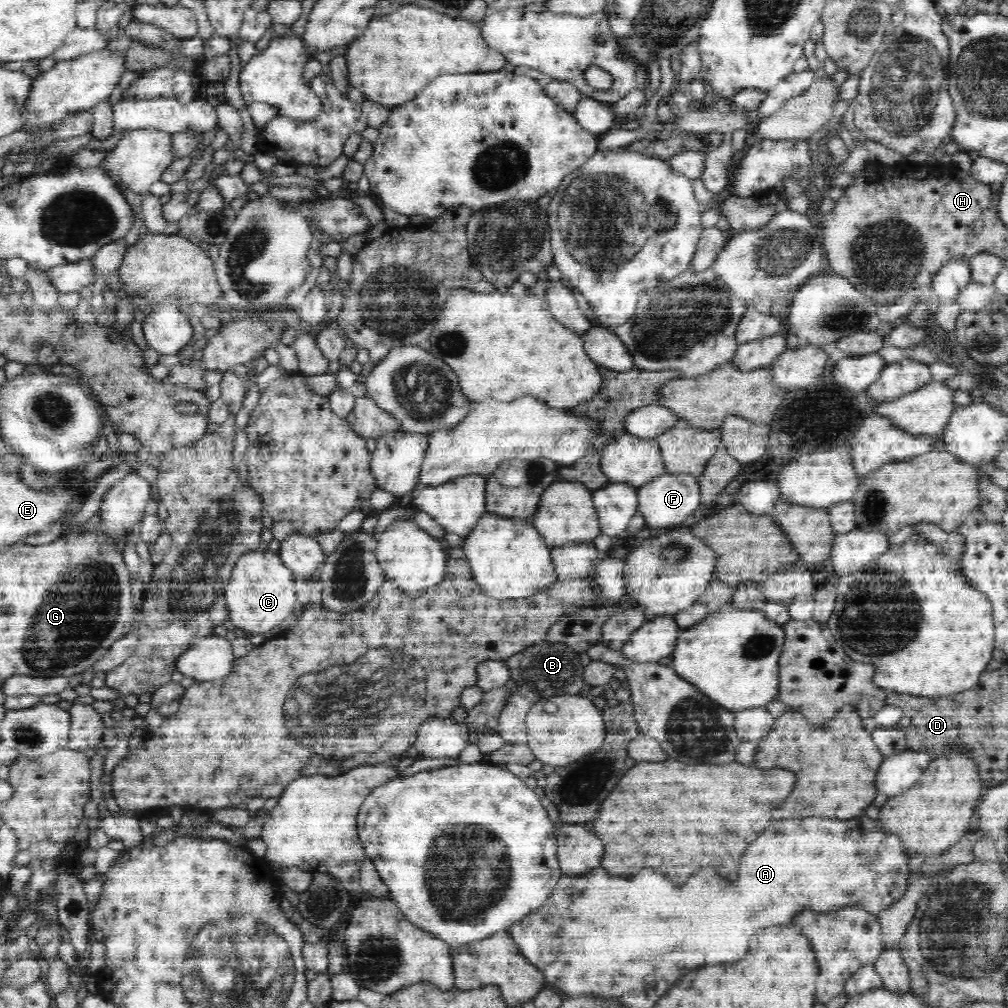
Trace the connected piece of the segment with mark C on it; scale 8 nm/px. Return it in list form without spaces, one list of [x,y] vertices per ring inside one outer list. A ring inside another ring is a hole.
[[[250,552],[240,558],[240,562],[234,566],[230,582],[225,588],[226,604],[230,606],[229,619],[232,620],[235,628],[241,628],[246,634],[262,634],[284,622],[296,606],[296,589],[294,588],[295,576],[293,570],[287,567],[284,562],[280,562],[278,554],[272,552]]]

